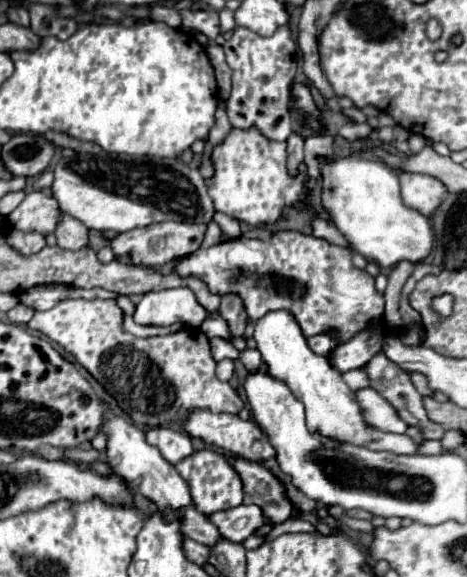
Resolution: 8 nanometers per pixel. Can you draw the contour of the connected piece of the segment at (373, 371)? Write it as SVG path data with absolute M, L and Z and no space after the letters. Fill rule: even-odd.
M377 353L365 367L365 373L369 377L369 387L375 389L377 393L381 393L391 405L393 409L399 413L399 417L407 423L407 425L413 425L413 427L421 427L425 431L425 439L441 439L445 429L439 425L439 423L433 423L423 407L423 395L415 389L411 377L401 369L401 367L395 367L395 363L391 363L383 353Z

